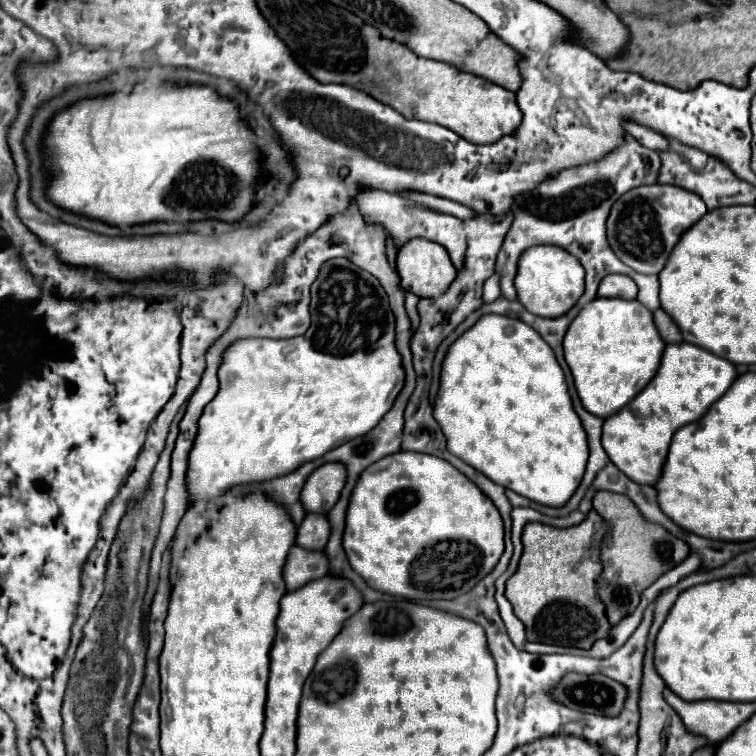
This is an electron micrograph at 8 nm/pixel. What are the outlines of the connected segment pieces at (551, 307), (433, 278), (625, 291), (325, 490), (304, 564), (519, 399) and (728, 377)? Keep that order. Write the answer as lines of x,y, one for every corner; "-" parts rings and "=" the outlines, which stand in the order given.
541,244
541,246
531,246
527,248
517,266
517,276
515,276
515,290
517,290
517,300
531,312
543,318
555,318
573,308
573,304
579,300
583,294
583,276
585,270
579,264
575,256
571,256
567,250
553,246
553,244
=
413,238
399,248
399,252
397,252
397,272
399,272
399,278
401,278
401,286
407,288
407,292
417,294
419,298
439,296
441,292
445,292
449,288
449,284
457,276
457,268
451,264
447,250
441,244
431,242
431,240
423,240
423,238
=
609,274
599,284
597,296
605,296
605,298
627,298
627,300
631,300
631,298
637,296
637,286
625,274
=
323,464
305,482
301,490
301,504
307,514
327,514
339,500
345,484
343,464
=
293,546
285,568
283,568
283,580
287,584
287,590
293,592
301,588
303,584
323,578
327,574
327,556
325,552
309,552
299,546
=
485,314
449,346
441,364
441,384
433,416
447,438
447,450
451,454
499,486
505,486
533,502
563,506
583,478
587,434
573,410
563,370
547,342
521,320
=
679,342
667,344
661,366
653,380
615,416
609,416
603,424
601,444
609,460
627,474
633,482
653,486
663,468
669,440
681,426
699,420
707,408
727,392
737,378
735,364
697,348
695,344

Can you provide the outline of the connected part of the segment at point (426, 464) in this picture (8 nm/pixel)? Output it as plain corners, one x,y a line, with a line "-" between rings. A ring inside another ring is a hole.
397,452
365,468
351,492
343,534
351,568
373,590
407,600
457,598
469,592
503,554
503,522
495,504
457,468
431,454

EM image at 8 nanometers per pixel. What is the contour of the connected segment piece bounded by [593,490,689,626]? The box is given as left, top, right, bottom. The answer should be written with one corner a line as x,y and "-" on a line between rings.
599,490
593,496
593,508
611,524
609,546
601,552
603,572
597,578
597,594
605,604
605,614
609,624
615,626
619,620
629,616
629,584
631,584
631,612
639,604
639,596
649,588
659,576
669,572
673,566
679,566
689,556
689,546
669,534
663,526
647,522
637,506
623,494
609,490

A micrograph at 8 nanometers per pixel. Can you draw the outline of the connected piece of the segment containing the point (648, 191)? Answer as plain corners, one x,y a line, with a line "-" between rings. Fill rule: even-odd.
645,184
625,192
607,218
607,238
623,264
641,274
659,274
681,234
707,212
701,196
673,184

